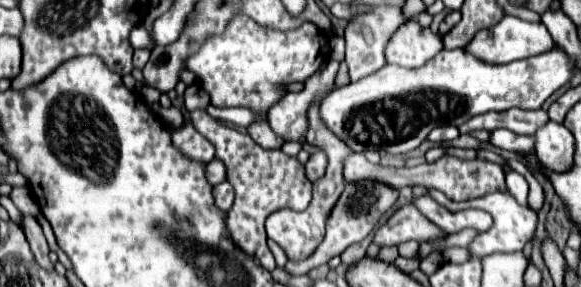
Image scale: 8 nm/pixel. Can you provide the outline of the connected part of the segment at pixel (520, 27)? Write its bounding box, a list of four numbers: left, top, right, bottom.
[465,16,555,64]

